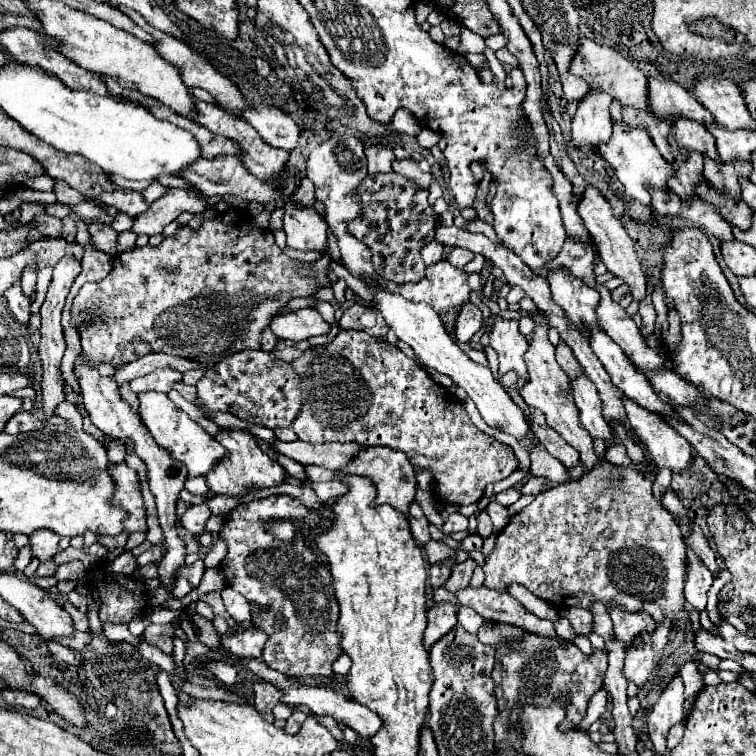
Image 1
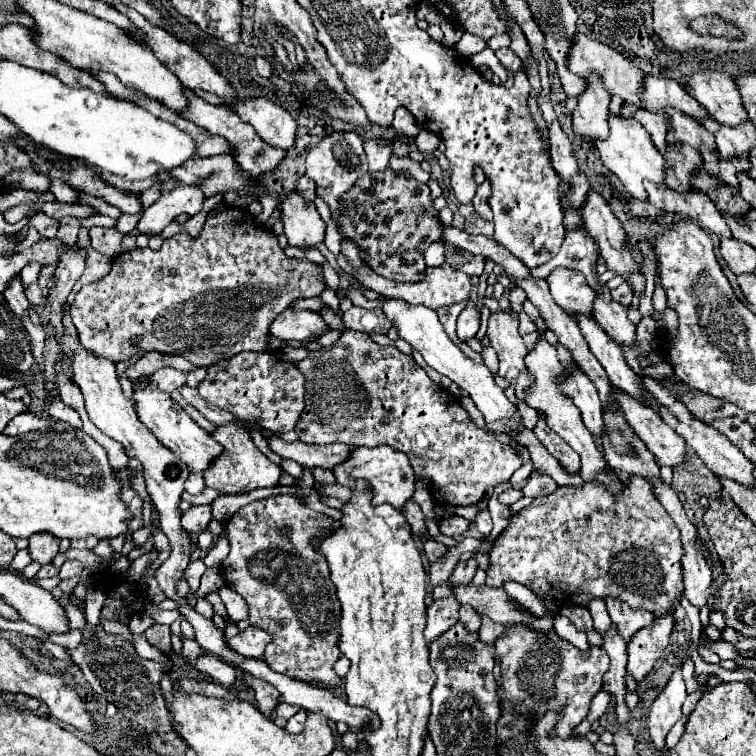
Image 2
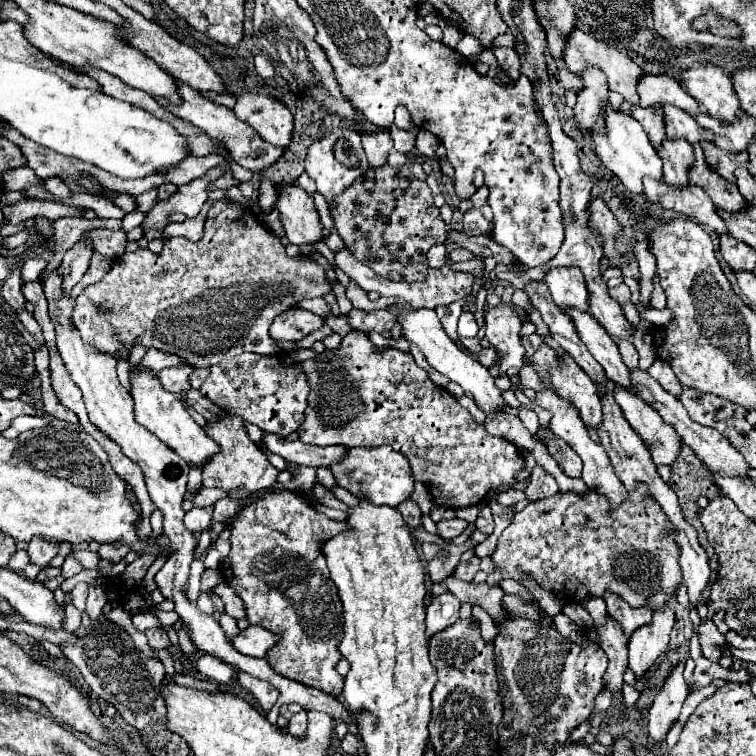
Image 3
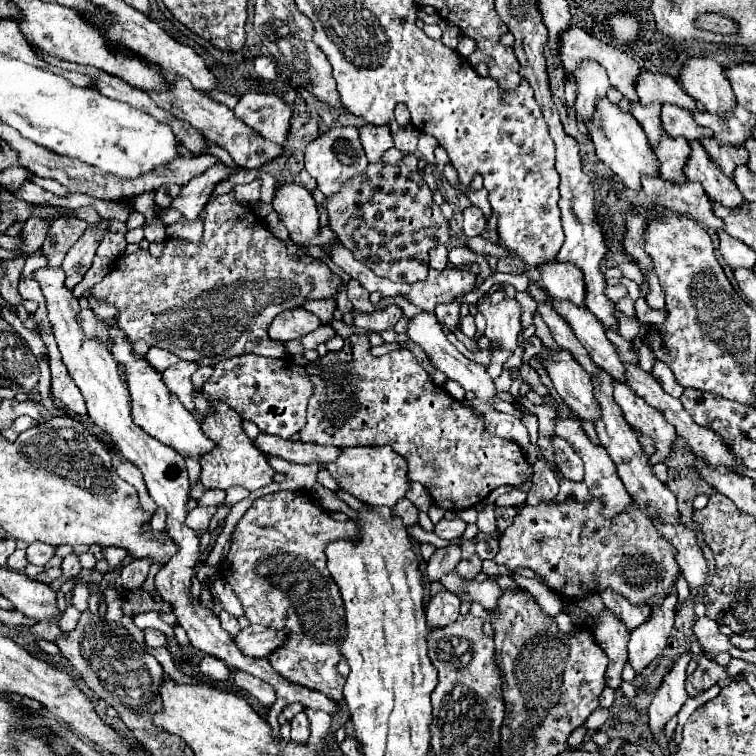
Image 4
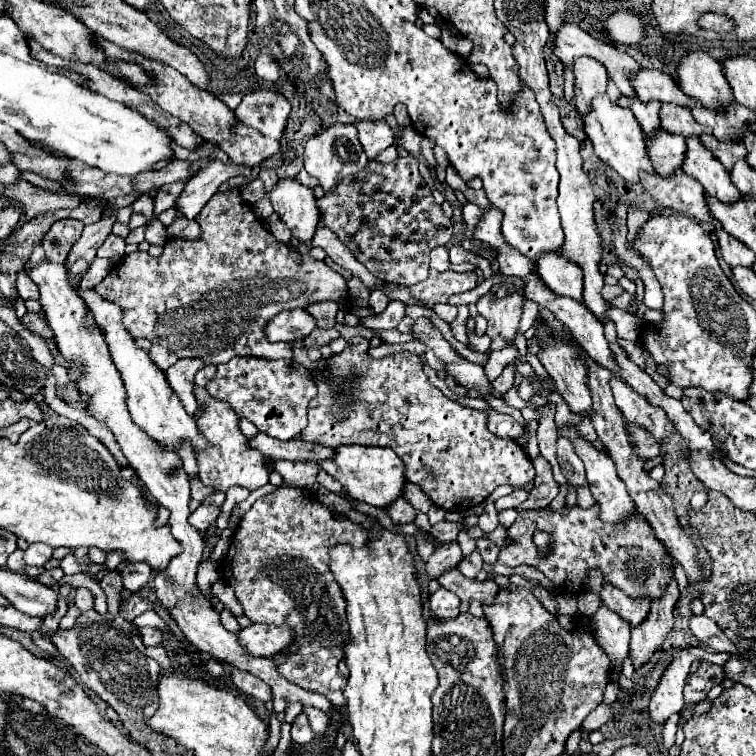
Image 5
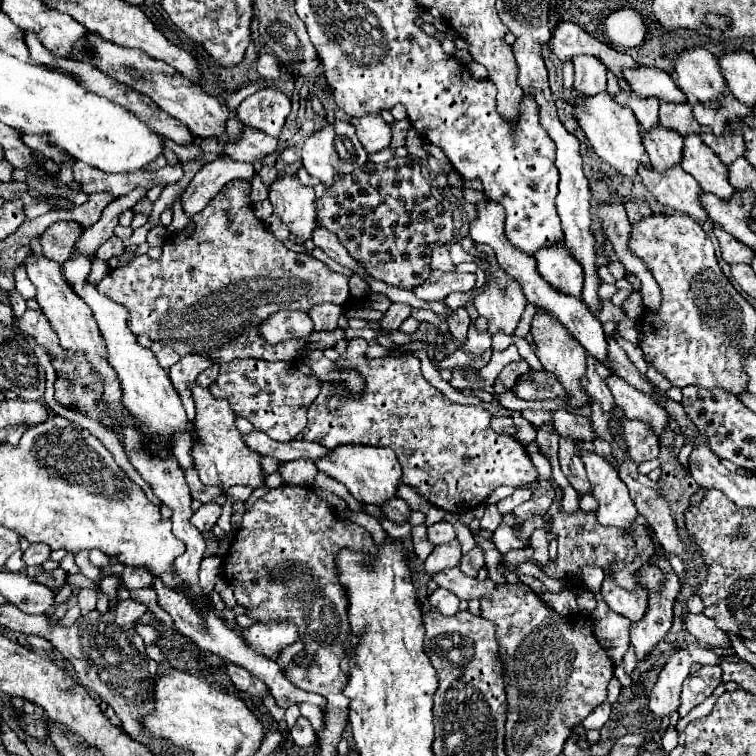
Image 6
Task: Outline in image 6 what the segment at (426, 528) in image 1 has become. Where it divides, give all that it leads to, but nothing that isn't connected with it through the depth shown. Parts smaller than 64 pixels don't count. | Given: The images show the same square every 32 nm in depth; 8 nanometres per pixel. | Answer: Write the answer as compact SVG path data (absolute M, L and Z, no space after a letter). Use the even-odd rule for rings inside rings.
M392 498L392 500L388 500L388 502L382 506L382 510L384 510L384 514L386 514L394 524L406 524L408 518L410 518L410 514L412 514L410 506L408 506L402 498Z

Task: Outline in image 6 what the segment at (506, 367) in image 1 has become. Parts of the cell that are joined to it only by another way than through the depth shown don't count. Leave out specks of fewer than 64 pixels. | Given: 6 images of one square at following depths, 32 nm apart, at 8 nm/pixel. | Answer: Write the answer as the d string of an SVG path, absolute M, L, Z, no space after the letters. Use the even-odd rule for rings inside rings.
M488 264L486 276L488 288L480 296L476 296L474 306L480 316L488 320L488 332L504 332L506 336L514 336L514 330L520 322L520 316L526 306L526 296L522 294L520 284L504 274L500 266Z

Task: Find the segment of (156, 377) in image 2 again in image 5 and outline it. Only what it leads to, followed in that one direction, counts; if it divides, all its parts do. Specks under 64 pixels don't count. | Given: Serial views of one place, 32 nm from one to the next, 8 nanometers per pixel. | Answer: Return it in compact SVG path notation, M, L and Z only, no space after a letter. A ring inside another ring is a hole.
M178 360L174 366L168 368L166 372L166 380L172 388L172 392L182 400L182 404L190 414L196 414L198 410L198 404L196 404L196 398L194 398L194 392L192 392L192 380L194 380L194 374L204 366L202 360Z

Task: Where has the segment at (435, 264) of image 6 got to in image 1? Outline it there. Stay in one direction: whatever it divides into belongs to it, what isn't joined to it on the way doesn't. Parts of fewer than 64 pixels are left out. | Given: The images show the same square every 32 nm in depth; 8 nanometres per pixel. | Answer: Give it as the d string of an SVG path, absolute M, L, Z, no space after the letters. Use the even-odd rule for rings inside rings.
M434 242L432 244L426 244L422 250L420 250L420 256L424 260L424 264L432 264L432 262L440 262L442 260L442 252L444 252L444 246L440 242Z

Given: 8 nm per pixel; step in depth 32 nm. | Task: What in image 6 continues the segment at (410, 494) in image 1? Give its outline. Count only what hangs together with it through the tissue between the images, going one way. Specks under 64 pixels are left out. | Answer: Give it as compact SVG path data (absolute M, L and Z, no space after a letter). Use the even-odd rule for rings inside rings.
M344 444L344 446L336 446L326 458L316 460L316 466L318 470L342 482L348 488L348 492L358 502L364 502L364 504L376 504L376 506L386 504L390 498L396 498L398 486L402 482L402 464L398 462L392 448Z

